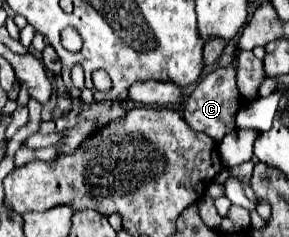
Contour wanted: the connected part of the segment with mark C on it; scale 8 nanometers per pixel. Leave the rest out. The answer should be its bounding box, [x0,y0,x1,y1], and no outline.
[183,64,239,142]

